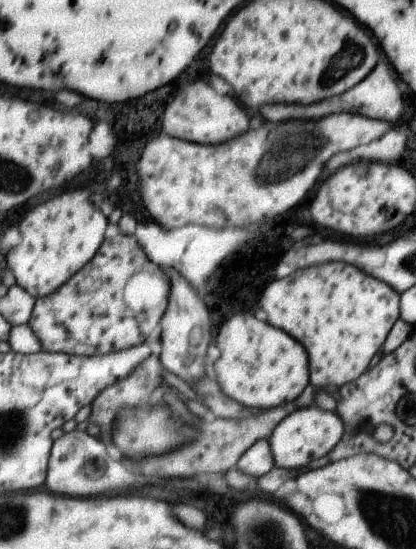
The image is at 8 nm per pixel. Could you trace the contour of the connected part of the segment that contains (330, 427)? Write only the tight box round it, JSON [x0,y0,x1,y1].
[268,404,345,470]

